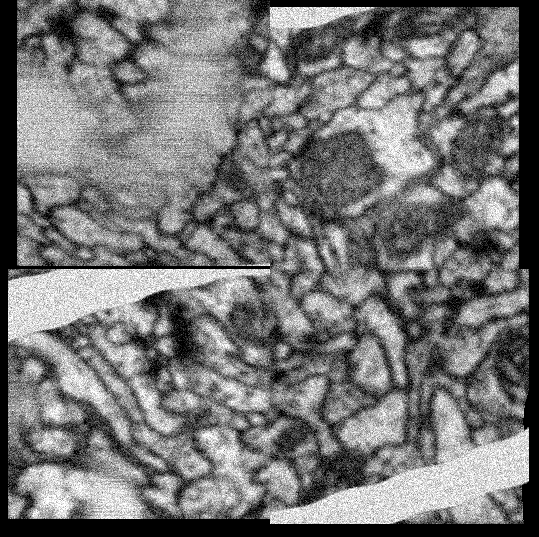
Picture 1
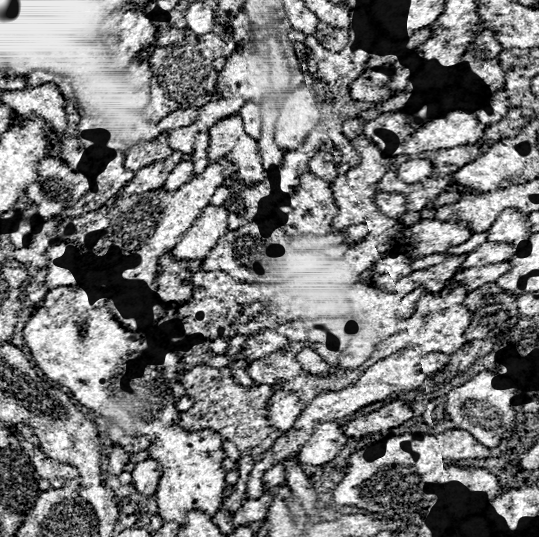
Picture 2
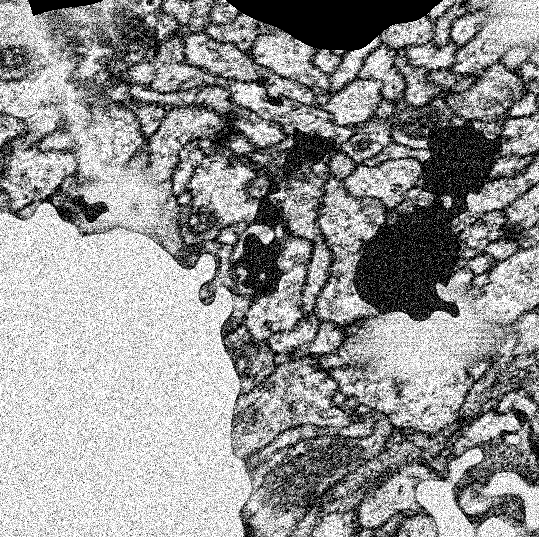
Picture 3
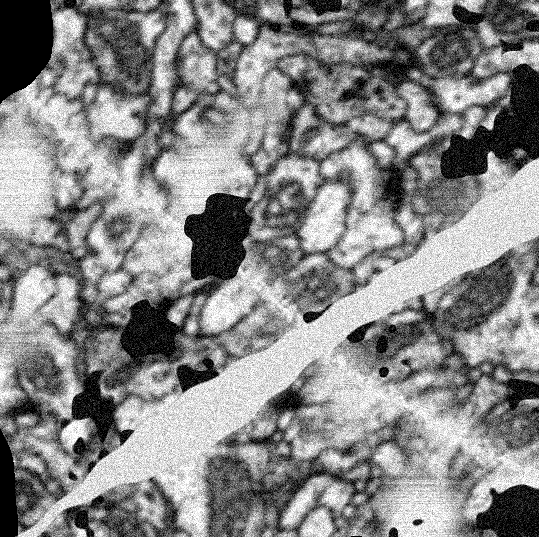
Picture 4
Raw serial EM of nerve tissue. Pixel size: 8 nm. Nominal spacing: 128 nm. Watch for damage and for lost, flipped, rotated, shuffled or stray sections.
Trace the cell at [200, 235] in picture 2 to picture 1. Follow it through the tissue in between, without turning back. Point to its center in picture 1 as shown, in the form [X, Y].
[274, 65]

